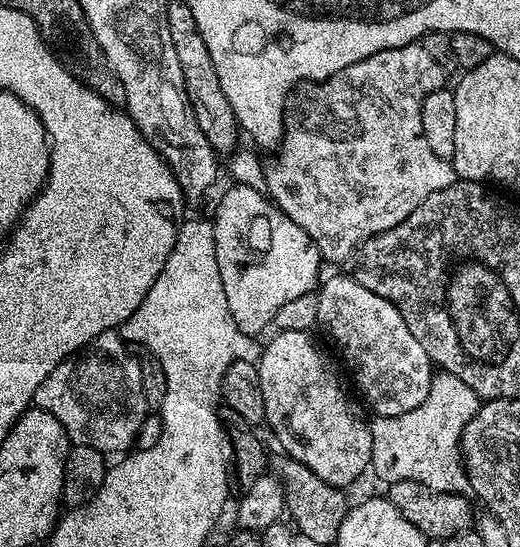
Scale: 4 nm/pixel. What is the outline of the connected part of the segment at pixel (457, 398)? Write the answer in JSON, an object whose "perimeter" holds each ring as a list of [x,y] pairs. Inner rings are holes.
{"perimeter":[[[438,372],[427,399],[415,411],[398,417],[377,417],[372,422],[372,472],[377,472],[378,479],[384,483],[414,481],[431,487],[435,493],[464,494],[469,489],[469,476],[461,460],[461,436],[478,408],[477,393],[463,379]]]}

